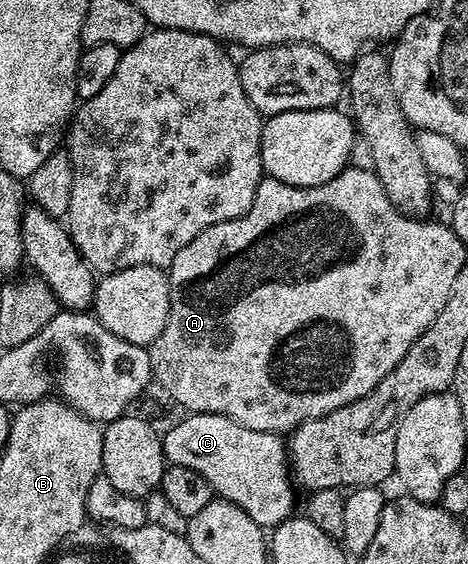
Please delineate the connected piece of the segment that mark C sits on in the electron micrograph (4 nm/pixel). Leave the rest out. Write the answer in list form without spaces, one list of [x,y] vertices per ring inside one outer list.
[[[193,412],[183,418],[185,420],[178,421],[162,436],[164,458],[168,464],[190,466],[190,470],[198,470],[198,474],[210,482],[213,493],[219,499],[228,500],[246,510],[246,514],[250,514],[250,518],[254,518],[254,522],[258,522],[265,530],[275,528],[293,515],[292,507],[296,504],[296,496],[292,493],[294,476],[290,471],[290,452],[283,435],[250,430],[250,426],[242,426],[230,418],[209,412]]]

